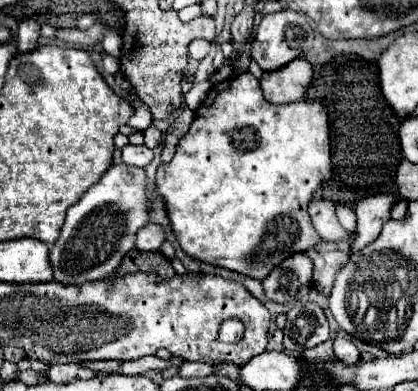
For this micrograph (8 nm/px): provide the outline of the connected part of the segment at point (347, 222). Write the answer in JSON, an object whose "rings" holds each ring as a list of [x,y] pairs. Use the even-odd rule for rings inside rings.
{"rings":[[[336,202],[336,216],[338,216],[340,224],[342,224],[348,232],[354,232],[354,230],[356,230],[356,214],[354,214],[354,210],[352,210],[348,204]]]}

